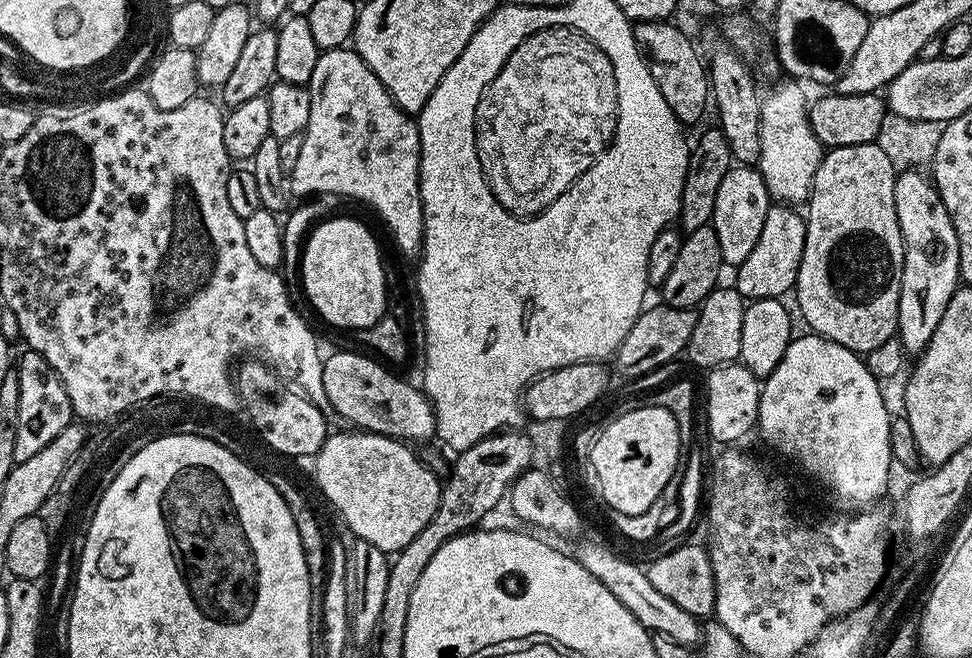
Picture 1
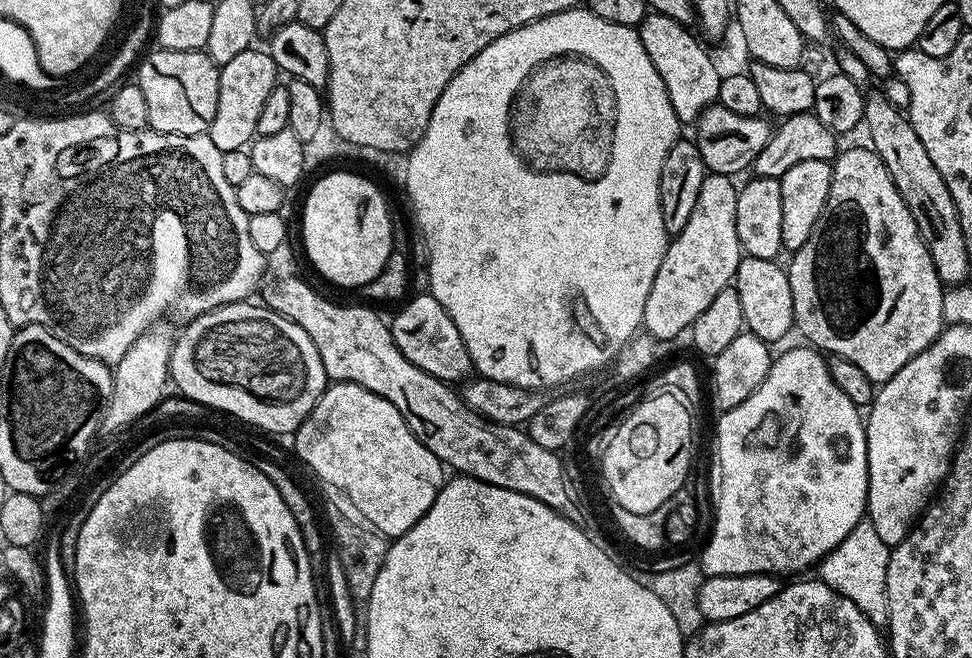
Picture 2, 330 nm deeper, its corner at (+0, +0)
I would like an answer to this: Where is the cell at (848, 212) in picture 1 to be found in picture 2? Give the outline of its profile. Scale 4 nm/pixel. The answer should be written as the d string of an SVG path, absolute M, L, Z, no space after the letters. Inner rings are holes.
M868 146L848 148L845 152L843 149L836 159L831 161L831 165L832 181L830 182L830 194L826 198L826 206L822 210L810 238L806 238L806 242L802 242L798 251L791 253L792 261L786 264L790 294L794 298L794 324L798 332L800 328L801 334L808 339L805 341L811 347L821 353L841 356L854 362L854 366L858 366L858 370L862 370L866 374L866 378L872 380L873 385L879 386L890 378L894 378L894 374L898 374L898 370L902 370L902 366L906 366L906 362L910 362L910 358L922 354L922 350L926 350L926 346L933 344L944 331L946 325L942 314L942 298L945 285L941 284L938 274L934 270L934 262L930 262L930 250L926 250L926 246L918 234L918 226L914 226L914 218L910 214L906 202L902 202L902 194L898 194L882 158L878 158L878 154Z

